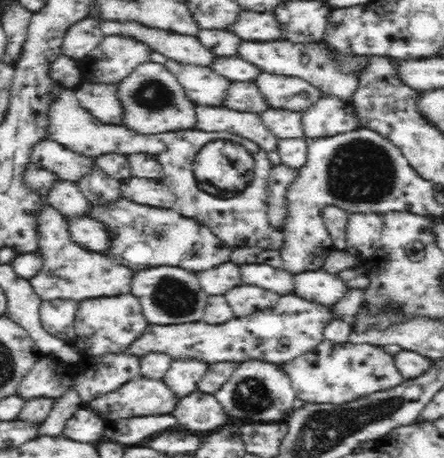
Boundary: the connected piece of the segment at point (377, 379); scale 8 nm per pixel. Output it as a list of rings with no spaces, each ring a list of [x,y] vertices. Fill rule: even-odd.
[[[325,339],[312,351],[288,363],[282,363],[281,367],[290,375],[292,385],[298,389],[298,399],[304,399],[306,404],[342,403],[392,389],[405,380],[394,361],[394,355],[386,353],[381,345],[370,342],[335,344]]]

